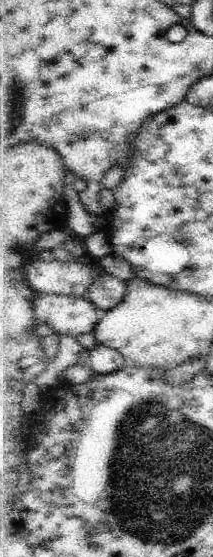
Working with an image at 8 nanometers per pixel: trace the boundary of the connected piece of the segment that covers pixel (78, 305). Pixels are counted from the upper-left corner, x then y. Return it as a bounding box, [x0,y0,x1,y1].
[36,293,105,336]

